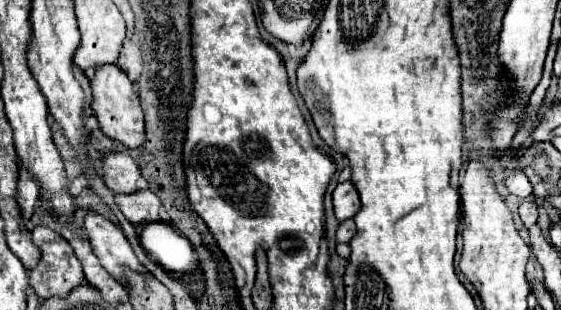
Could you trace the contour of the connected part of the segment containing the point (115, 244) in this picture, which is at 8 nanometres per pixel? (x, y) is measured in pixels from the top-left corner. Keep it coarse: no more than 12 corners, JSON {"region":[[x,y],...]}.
{"region":[[88,211],[84,229],[92,251],[116,281],[124,265],[146,271],[122,229]]}

